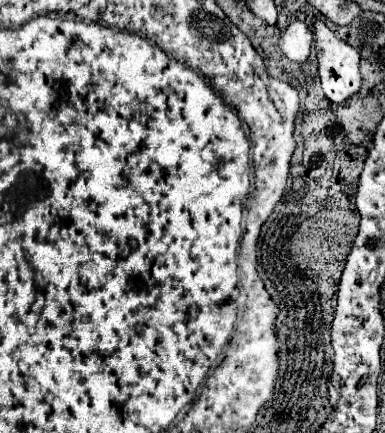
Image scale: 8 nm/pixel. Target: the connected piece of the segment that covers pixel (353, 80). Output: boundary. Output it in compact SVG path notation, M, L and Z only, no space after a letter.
M314 22L314 36L316 36L316 52L318 52L318 78L322 84L324 94L334 104L342 104L348 98L356 96L362 88L360 76L360 52L340 40L324 22Z

